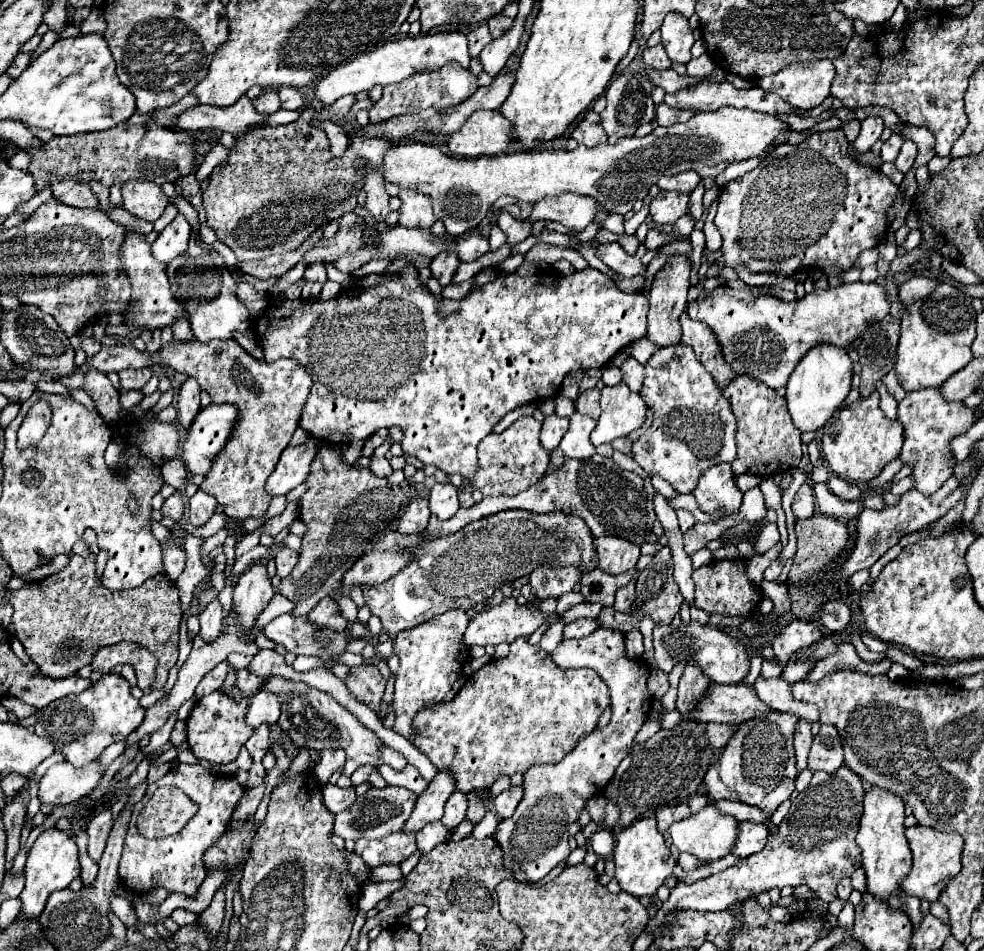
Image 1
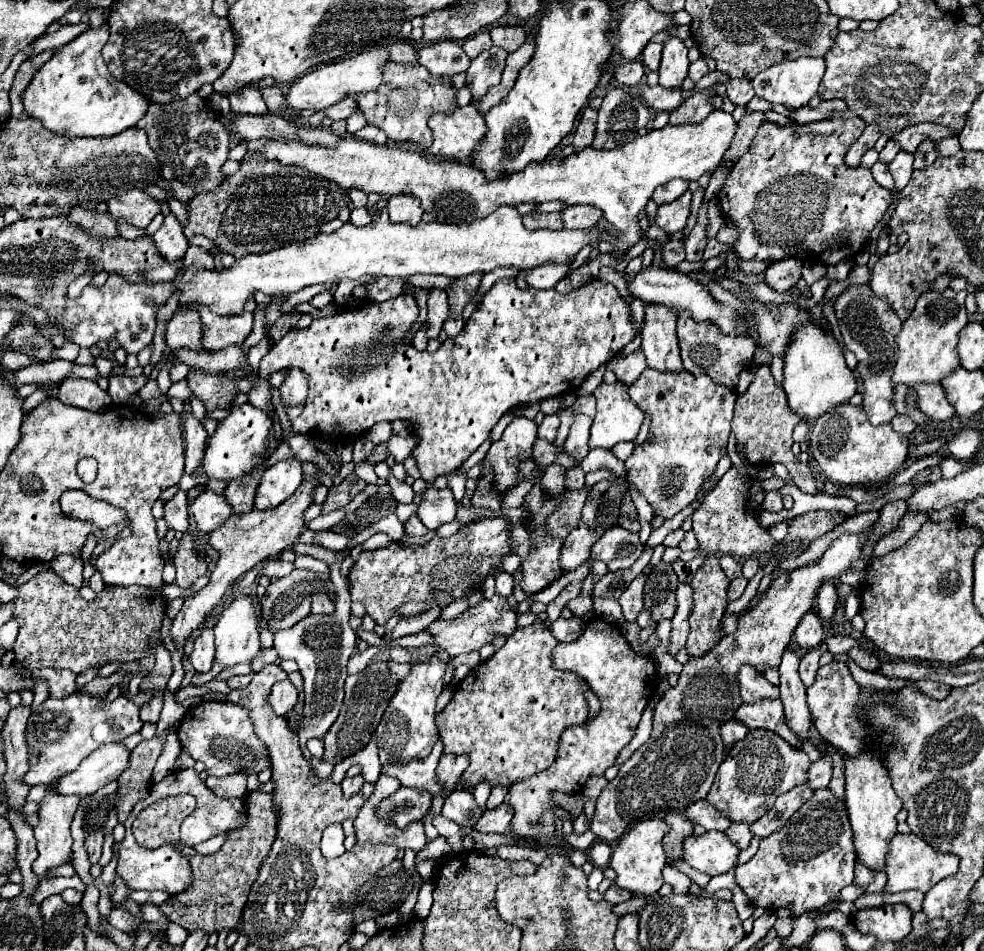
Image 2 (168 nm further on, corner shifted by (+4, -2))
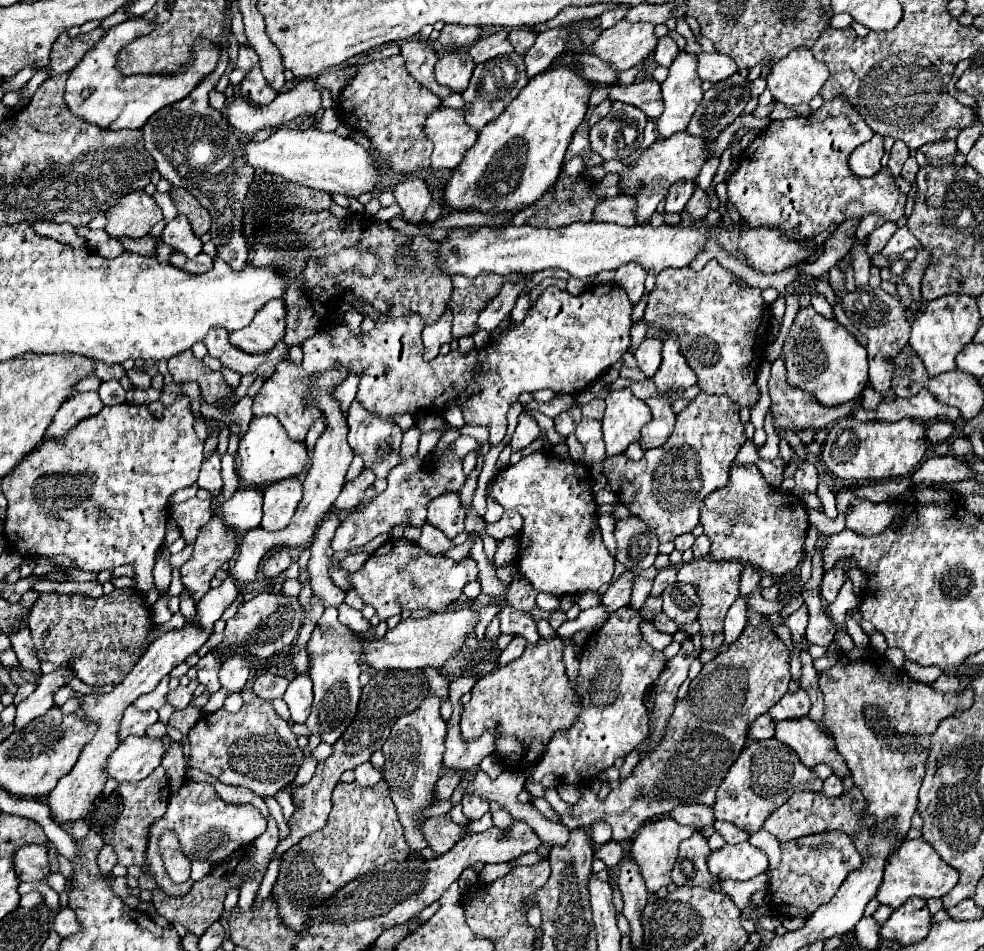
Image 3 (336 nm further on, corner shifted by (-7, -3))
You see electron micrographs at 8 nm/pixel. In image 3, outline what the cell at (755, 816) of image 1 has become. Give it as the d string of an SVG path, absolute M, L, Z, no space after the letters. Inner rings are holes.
M701 804L679 806L679 808L675 808L669 816L671 816L675 822L679 822L679 824L695 826L697 830L703 830L703 828L715 824L713 806L701 806Z

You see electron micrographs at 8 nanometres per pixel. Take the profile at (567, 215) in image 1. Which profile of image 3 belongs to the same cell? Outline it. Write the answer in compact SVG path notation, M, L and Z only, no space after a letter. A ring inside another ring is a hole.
M627 196L601 198L595 206L593 220L595 222L615 222L621 226L635 226L635 202L627 200Z

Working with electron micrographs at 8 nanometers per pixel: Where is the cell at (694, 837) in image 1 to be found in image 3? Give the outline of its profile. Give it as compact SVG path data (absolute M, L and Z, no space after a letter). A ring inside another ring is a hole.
M741 842L741 844L735 844L735 846L725 844L721 850L711 852L709 858L707 858L707 866L709 866L709 872L719 880L727 880L727 878L731 878L731 880L749 880L749 878L765 872L769 864L767 864L767 856L761 850L757 850L749 842Z

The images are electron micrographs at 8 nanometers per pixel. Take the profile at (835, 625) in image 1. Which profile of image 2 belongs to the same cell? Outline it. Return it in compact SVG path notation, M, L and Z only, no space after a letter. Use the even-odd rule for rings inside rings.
M824 583L824 587L820 587L818 595L816 595L816 605L818 605L818 615L822 619L830 619L834 615L838 603L838 595L836 595L836 587L834 583Z

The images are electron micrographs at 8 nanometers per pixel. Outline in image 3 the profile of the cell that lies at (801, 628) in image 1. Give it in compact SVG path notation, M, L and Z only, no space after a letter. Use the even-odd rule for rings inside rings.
M819 542L815 544L815 554L813 554L813 574L809 578L809 582L803 586L807 588L803 598L805 598L805 604L807 604L807 610L809 610L809 624L807 624L807 632L805 632L805 638L809 644L819 644L819 646L829 646L833 642L833 636L837 632L837 626L833 624L831 616L825 612L823 608L823 602L819 598L819 584L821 584L821 578L825 574L825 568L823 568L823 552L819 552Z

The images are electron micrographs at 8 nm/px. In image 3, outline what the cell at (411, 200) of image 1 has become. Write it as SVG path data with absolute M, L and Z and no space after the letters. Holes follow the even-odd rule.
M407 178L405 182L397 184L393 194L403 210L403 220L411 224L423 222L423 214L433 200L431 194L427 192L427 184L423 184L421 178Z

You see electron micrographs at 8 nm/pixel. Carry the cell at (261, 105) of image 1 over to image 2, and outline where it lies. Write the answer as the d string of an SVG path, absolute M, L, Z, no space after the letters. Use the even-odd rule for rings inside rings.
M256 83L246 85L234 93L228 93L228 99L230 99L232 111L236 113L242 113L242 115L266 115L268 113L268 107Z

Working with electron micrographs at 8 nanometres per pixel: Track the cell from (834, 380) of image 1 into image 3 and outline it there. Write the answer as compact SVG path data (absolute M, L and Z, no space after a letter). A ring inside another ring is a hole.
M801 308L783 346L787 382L815 396L823 406L841 406L861 396L867 384L867 352L837 320L827 320L813 308Z

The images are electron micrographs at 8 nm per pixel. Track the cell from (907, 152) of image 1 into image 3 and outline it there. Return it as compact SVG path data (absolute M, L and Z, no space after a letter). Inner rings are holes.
M909 156L907 162L903 164L903 170L901 170L901 176L909 182L915 182L915 176L917 176L917 170L919 170L919 164L915 160L915 156Z

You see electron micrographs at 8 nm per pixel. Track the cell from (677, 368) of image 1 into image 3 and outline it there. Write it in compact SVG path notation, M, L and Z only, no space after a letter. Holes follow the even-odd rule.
M701 390L689 400L689 406L677 414L675 430L663 446L647 450L639 462L627 460L623 454L605 458L603 474L607 476L611 490L631 514L641 518L659 536L661 542L693 532L705 496L727 484L731 462L747 440L739 410L739 404L729 400L729 396Z

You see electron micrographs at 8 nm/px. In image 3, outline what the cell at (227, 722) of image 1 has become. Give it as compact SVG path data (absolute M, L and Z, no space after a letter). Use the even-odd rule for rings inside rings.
M257 698L251 704L243 704L237 714L217 710L205 714L189 732L191 744L191 766L199 768L223 784L245 786L259 796L275 796L277 790L291 784L303 752L297 746L295 734L287 720L283 720L271 702Z

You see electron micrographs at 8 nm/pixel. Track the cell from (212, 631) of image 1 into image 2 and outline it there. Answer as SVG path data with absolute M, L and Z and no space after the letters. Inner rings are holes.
M202 629L200 637L194 639L194 651L188 657L188 661L196 673L208 673L212 669L212 659L214 659L214 635L212 629Z

